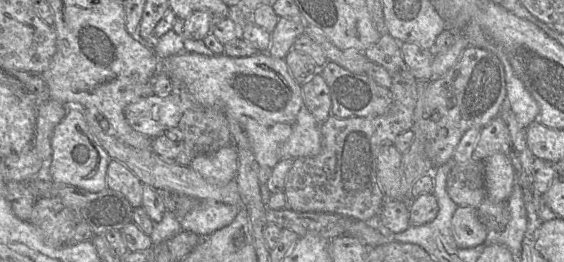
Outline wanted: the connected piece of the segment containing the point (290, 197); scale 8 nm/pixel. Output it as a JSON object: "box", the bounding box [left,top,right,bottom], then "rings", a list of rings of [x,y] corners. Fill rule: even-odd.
{"box":[282,33,418,222],"rings":[[[388,33],[381,34],[379,41],[363,53],[370,62],[379,64],[388,71],[391,77],[391,109],[385,115],[376,117],[342,119],[331,115],[323,122],[320,153],[313,157],[295,159],[286,175],[285,186],[282,191],[286,198],[285,209],[296,212],[332,213],[364,222],[370,221],[379,213],[385,196],[377,178],[377,156],[381,148],[393,144],[401,133],[411,130],[417,101],[418,80],[413,76],[403,59],[400,43]]]}

